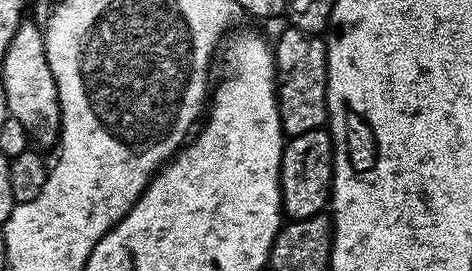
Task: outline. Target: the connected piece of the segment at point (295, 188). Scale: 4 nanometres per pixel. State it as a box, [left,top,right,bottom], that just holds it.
[281,128,333,221]

